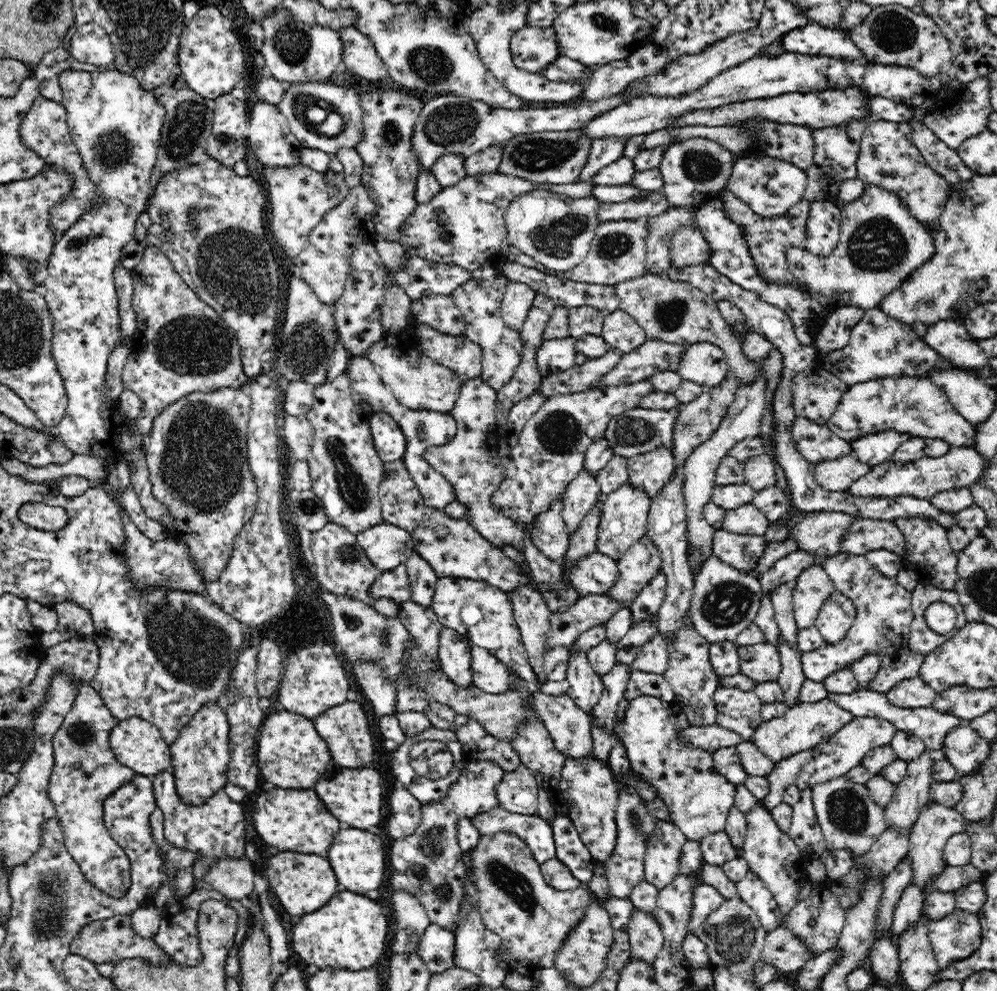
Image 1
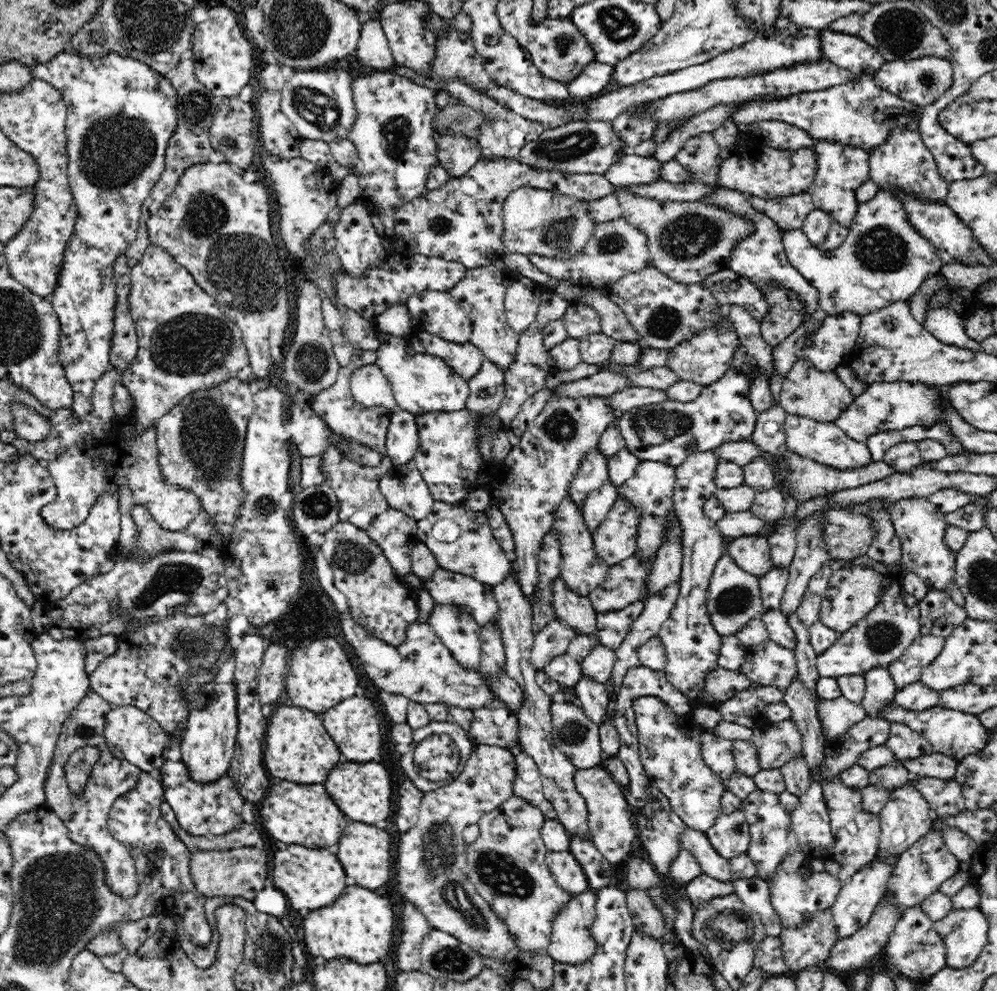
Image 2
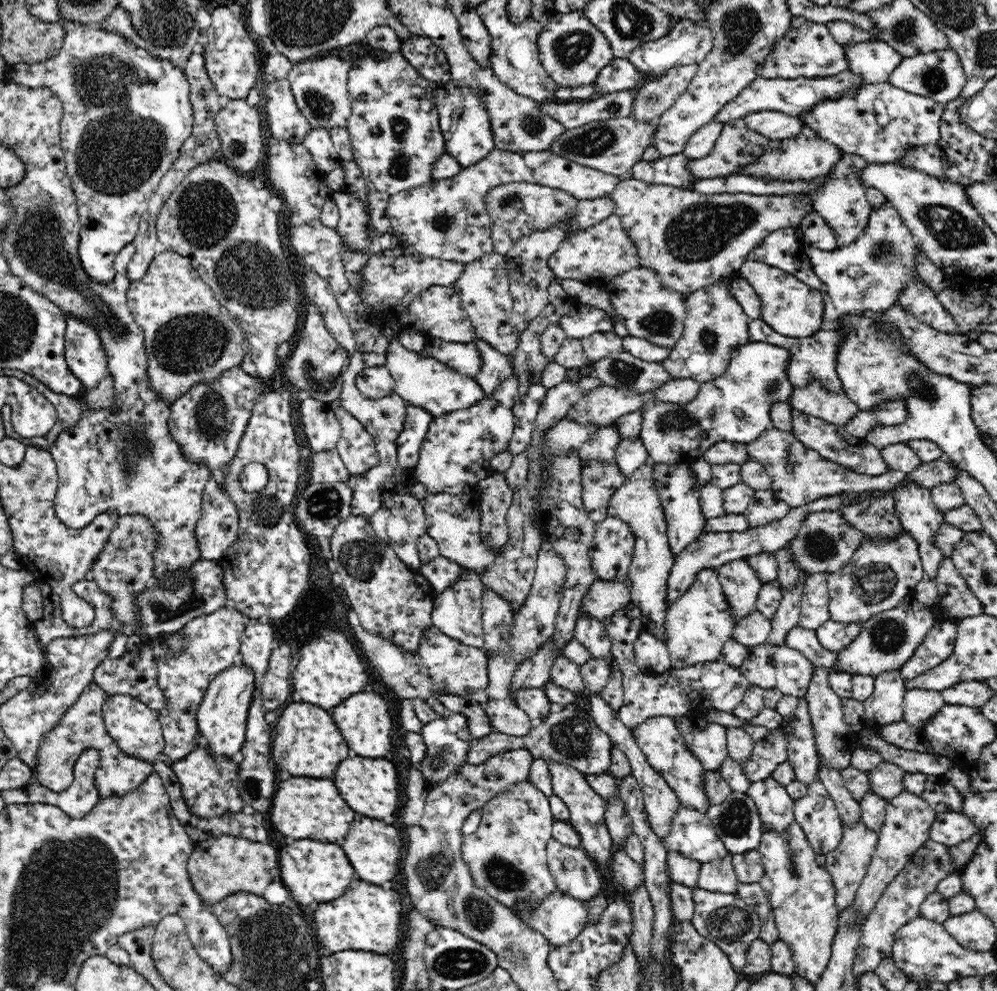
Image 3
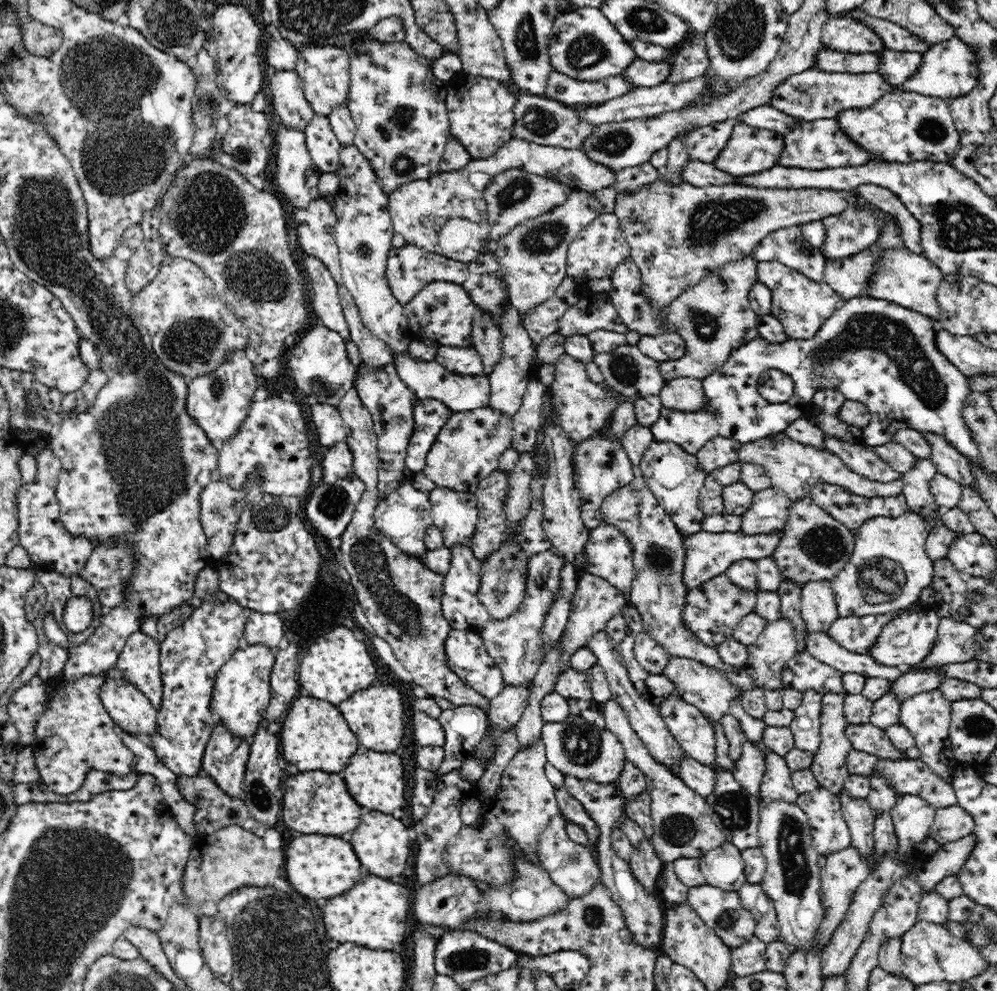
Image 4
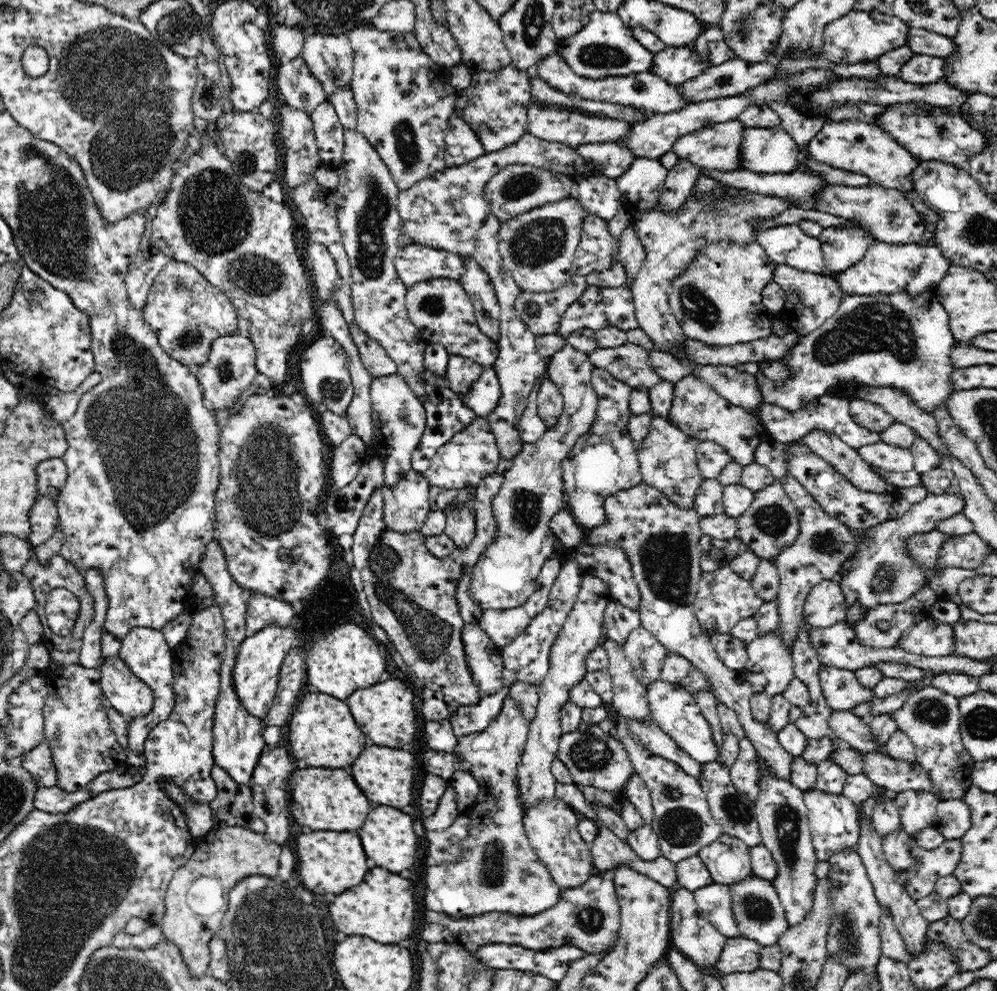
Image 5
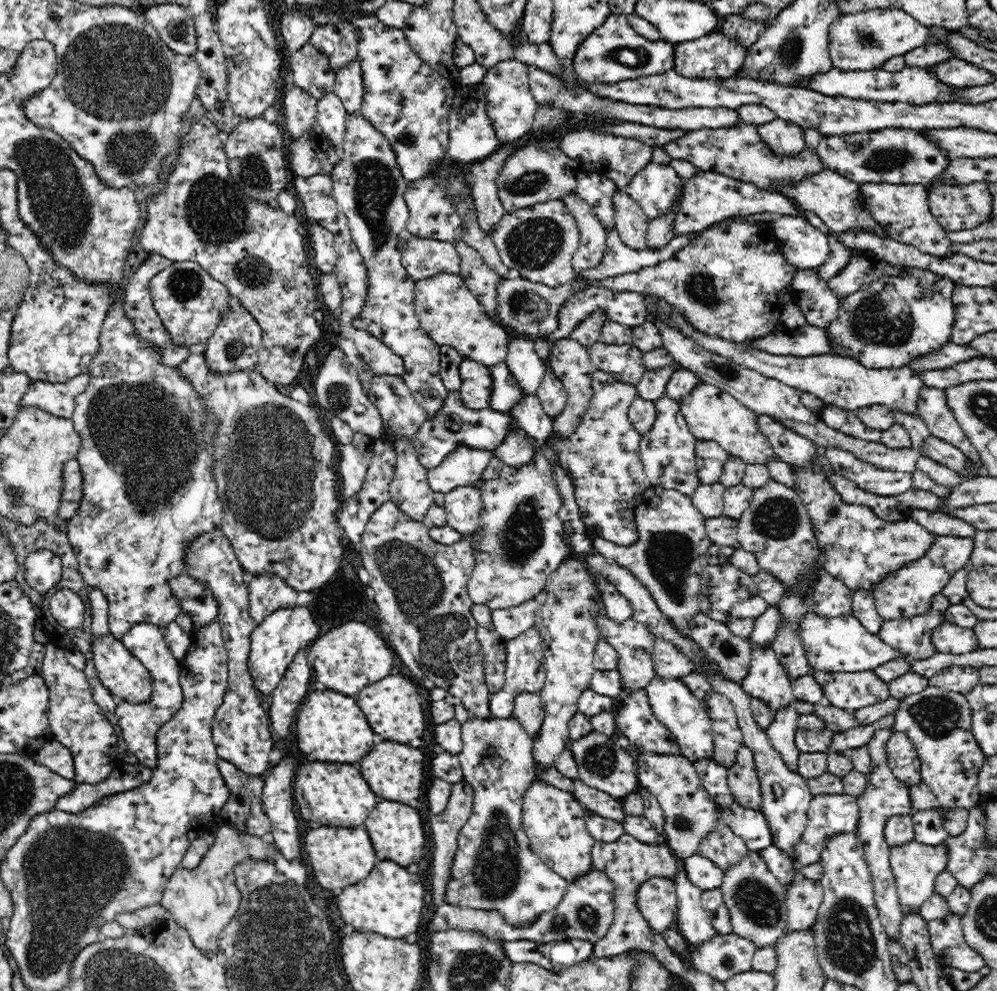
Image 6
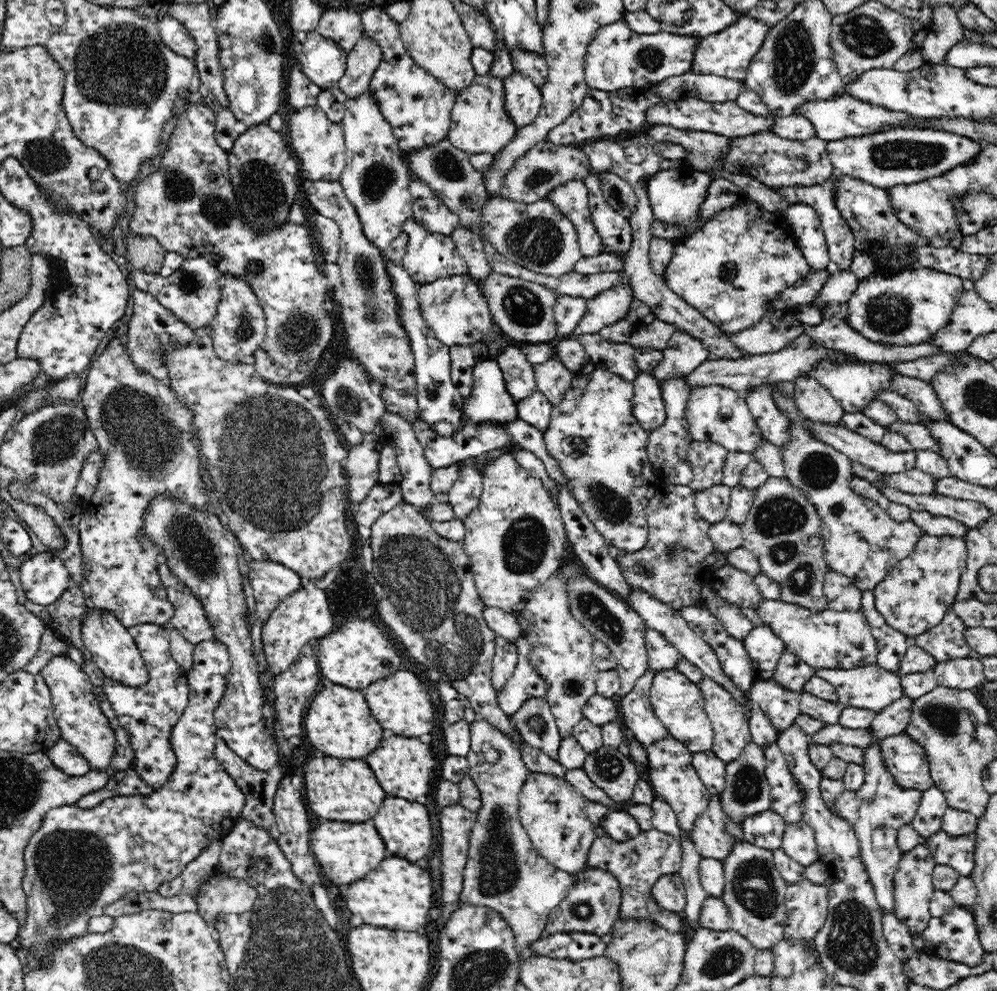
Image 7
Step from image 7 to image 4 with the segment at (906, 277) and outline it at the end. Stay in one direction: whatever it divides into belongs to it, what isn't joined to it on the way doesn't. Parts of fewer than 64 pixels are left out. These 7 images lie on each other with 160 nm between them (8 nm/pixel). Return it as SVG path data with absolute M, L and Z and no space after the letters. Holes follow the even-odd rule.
M870 296L851 298L842 302L818 332L808 340L789 338L781 343L771 343L758 337L734 349L718 370L701 380L705 396L708 396L708 406L704 410L679 411L662 407L658 420L649 426L650 430L656 442L675 442L690 455L696 455L708 440L716 436L730 438L741 444L754 442L782 432L794 419L804 415L816 391L828 387L836 389L848 400L866 405L870 422L861 428L861 436L867 446L883 446L892 441L896 432L902 428L910 428L921 433L931 432L943 436L960 455L971 462L981 464L978 446L962 419L962 404L966 402L966 396L972 393L972 387L968 377L939 352L937 331L933 330L936 322L938 321L928 316L886 300ZM770 369L780 370L793 380L793 395L782 404L772 404L758 392L760 375Z

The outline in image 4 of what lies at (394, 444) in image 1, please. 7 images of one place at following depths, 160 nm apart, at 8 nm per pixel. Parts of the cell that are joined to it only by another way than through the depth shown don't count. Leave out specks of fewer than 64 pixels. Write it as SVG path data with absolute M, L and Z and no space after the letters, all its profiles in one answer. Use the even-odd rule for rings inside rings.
M434 398L416 399L413 408L414 430L406 448L406 470L414 474L423 470L434 440L452 412L443 402Z

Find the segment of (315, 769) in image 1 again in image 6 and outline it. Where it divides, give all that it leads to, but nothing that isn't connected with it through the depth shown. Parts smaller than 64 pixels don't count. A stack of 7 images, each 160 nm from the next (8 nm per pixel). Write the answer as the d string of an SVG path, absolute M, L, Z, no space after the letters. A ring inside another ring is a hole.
M312 689L297 714L296 740L300 752L306 754L309 762L320 760L357 765L378 740L355 697L344 693Z

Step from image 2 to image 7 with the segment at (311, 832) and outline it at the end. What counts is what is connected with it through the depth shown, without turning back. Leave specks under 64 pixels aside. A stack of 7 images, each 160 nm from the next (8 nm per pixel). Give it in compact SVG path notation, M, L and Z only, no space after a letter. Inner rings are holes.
M321 757L308 759L304 766L304 786L306 786L306 804L322 820L338 820L360 823L373 819L387 797L378 783L373 769L364 759L342 760L342 758Z

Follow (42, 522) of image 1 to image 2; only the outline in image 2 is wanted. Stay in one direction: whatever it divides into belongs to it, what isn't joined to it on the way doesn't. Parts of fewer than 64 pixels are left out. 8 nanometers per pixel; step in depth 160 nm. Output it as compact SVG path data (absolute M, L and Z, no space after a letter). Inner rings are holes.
M132 412L126 416L116 415L102 438L80 441L45 464L57 488L55 500L41 508L41 517L46 524L56 529L72 530L85 522L93 504L104 492L108 491L117 498L124 486L130 489L134 504L146 507L152 518L166 530L184 530L196 518L201 511L197 493L164 482L158 464L156 427L147 425L142 432L137 432L134 424Z

